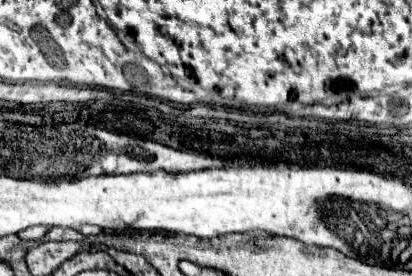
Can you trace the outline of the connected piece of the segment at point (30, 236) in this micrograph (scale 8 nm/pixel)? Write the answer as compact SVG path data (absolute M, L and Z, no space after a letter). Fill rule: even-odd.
M31 226L31 228L23 230L19 234L19 238L23 238L23 240L39 240L39 238L43 238L47 234L47 230L49 230L47 226Z

